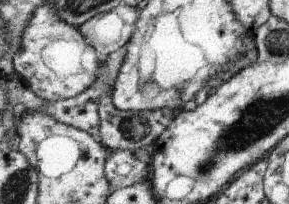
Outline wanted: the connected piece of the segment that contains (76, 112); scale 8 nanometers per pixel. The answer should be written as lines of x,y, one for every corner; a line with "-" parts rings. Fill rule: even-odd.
126,47
121,48
118,52
107,57
105,59
106,70
104,70
104,72
99,75
97,81
82,94
71,99
64,99
51,103
49,102
47,104
44,103
41,109
37,111
41,111
42,114
50,114
50,116
54,116
58,122
64,122
68,124
68,126
76,126
76,128
80,128
86,132
91,132
96,137
96,140
100,140
99,132
97,130
101,119
98,110
98,100
100,100
104,94
112,91
114,82
116,82
118,74
120,74
120,70
124,64
124,56
126,56

